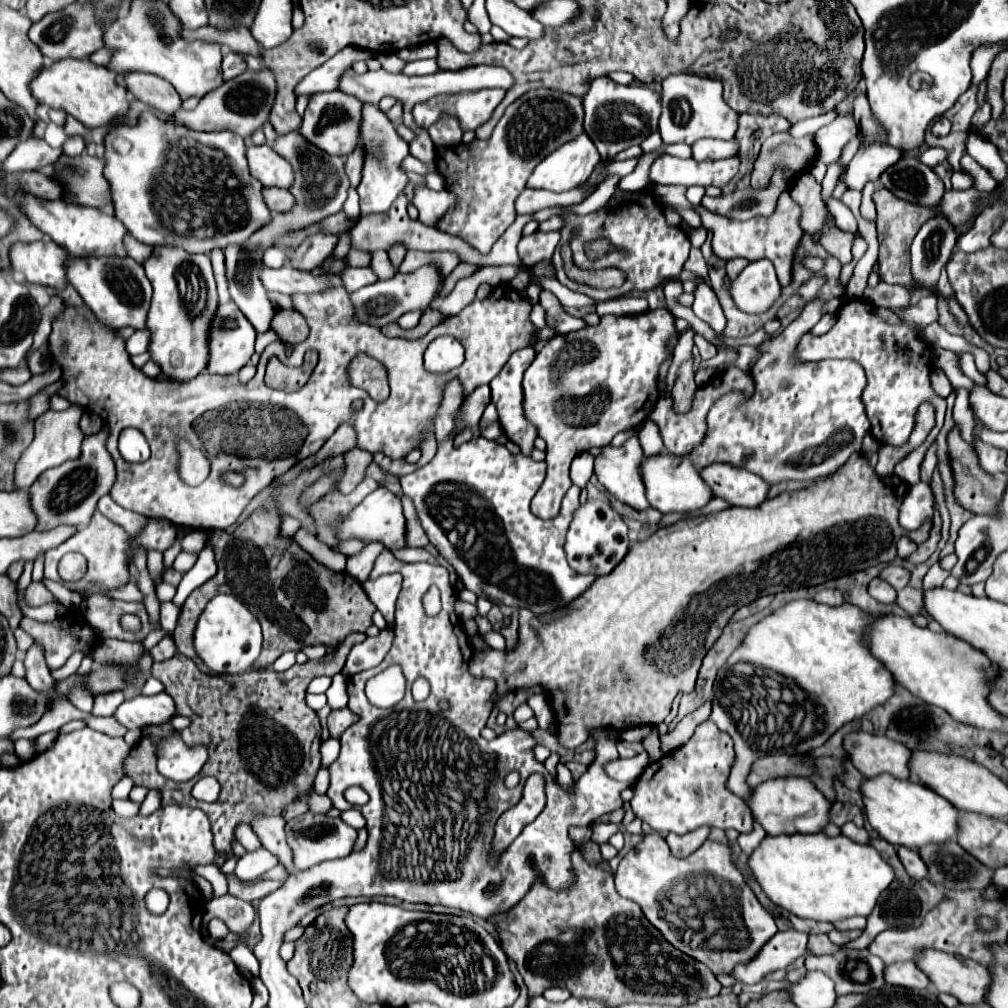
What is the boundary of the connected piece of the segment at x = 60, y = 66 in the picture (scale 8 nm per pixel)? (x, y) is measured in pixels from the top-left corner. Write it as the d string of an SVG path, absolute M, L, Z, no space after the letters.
M64 58L52 62L50 66L42 66L42 70L32 78L30 92L38 102L48 104L50 108L64 110L66 114L80 120L86 128L96 128L112 122L114 118L126 114L132 96L128 94L126 86L118 82L118 74L104 66L94 66L90 60L76 60Z

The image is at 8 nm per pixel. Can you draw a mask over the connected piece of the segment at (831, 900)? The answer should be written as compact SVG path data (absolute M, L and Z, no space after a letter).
M780 834L766 836L758 850L754 850L748 858L748 866L762 886L764 894L780 908L810 920L820 922L836 922L852 916L868 916L878 900L878 896L890 886L894 880L894 870L888 862L882 860L876 848L862 846L852 842L846 836L830 838L826 834Z

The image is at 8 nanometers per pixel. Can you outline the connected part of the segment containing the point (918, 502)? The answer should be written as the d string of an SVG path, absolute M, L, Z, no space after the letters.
M918 482L910 488L906 494L902 506L900 506L900 526L904 530L916 530L922 526L926 518L932 516L932 492L926 482Z

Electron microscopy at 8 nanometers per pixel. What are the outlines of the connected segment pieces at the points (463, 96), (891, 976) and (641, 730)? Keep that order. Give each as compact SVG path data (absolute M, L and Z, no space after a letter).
M490 88L490 90L476 90L476 92L460 92L460 94L442 94L434 96L424 106L424 128L430 128L442 112L454 114L460 118L462 130L476 130L480 124L484 124L494 108L504 98L502 88Z
M914 962L886 966L886 984L902 988L930 988L930 980L916 968Z
M638 726L638 728L630 728L630 730L626 730L626 732L622 732L620 734L620 738L622 740L626 740L626 742L640 742L650 730L654 730L654 732L658 732L656 728L648 728L648 726Z

